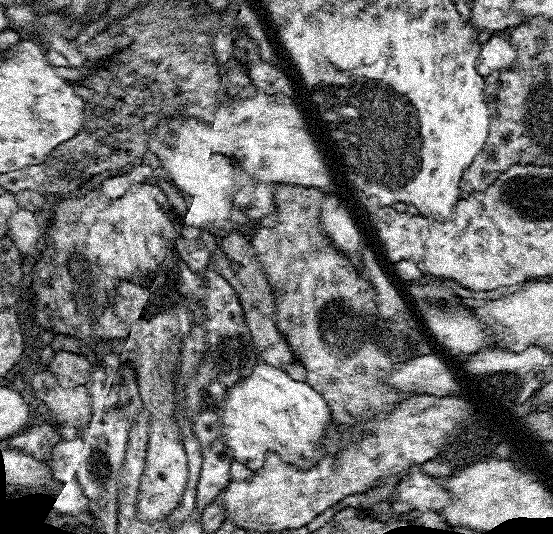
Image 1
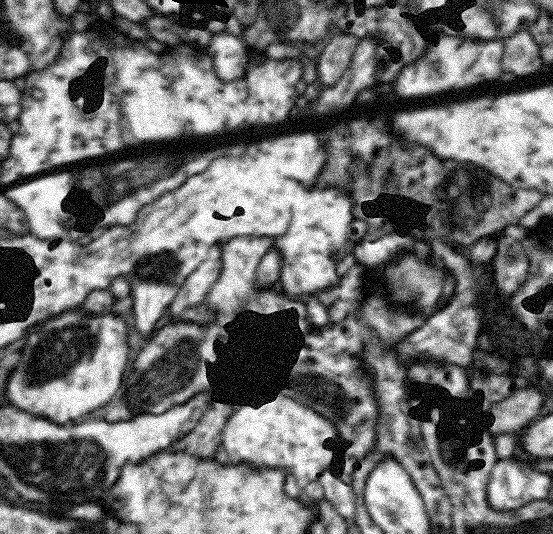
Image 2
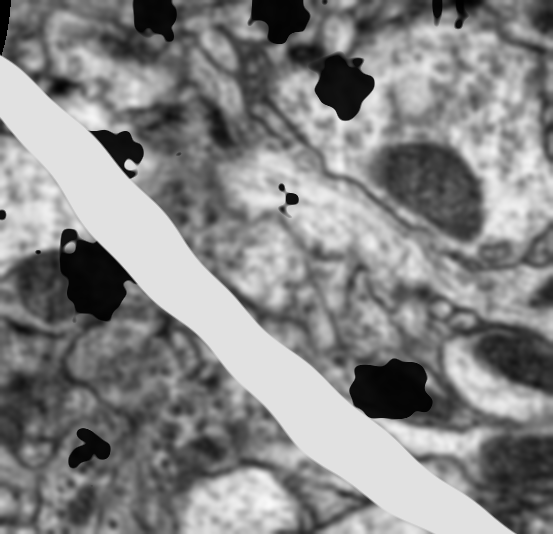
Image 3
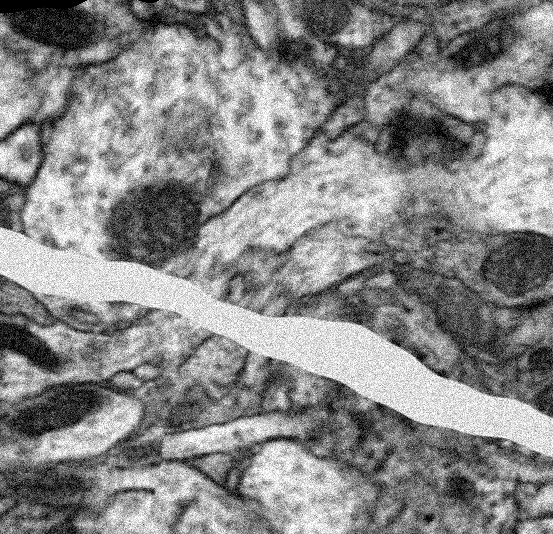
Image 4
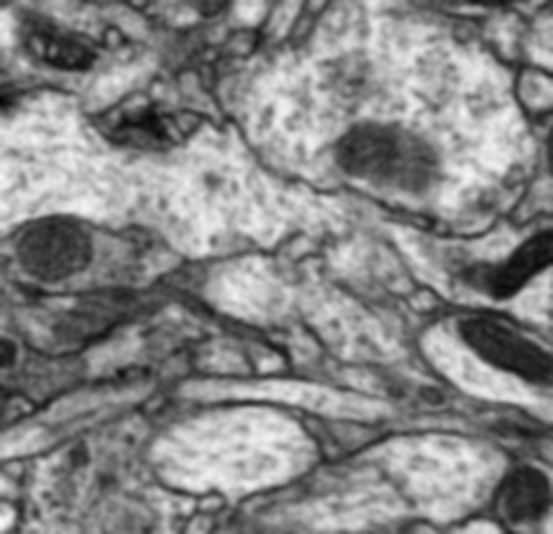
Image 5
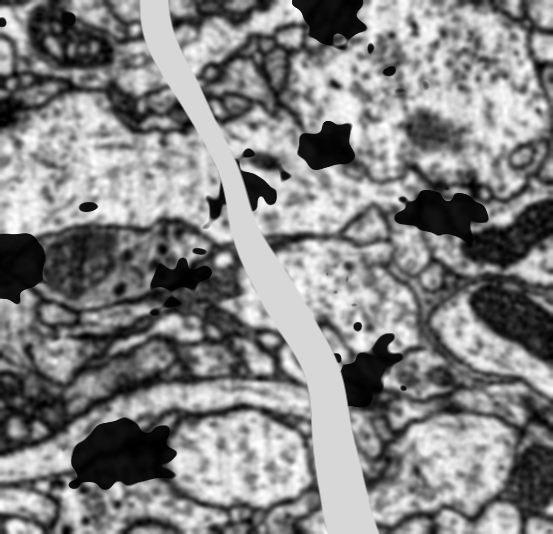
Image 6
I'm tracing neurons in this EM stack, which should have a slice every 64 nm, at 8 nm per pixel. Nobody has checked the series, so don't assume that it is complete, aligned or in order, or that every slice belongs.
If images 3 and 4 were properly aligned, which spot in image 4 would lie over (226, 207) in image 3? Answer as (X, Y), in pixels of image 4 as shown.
(393, 213)

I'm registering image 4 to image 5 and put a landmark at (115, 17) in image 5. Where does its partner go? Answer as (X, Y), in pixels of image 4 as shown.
(426, 22)

